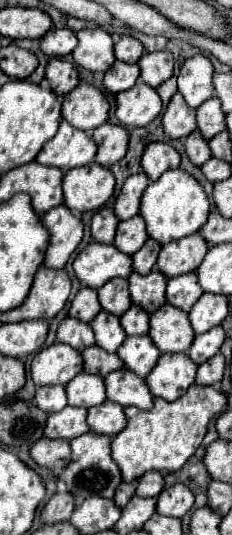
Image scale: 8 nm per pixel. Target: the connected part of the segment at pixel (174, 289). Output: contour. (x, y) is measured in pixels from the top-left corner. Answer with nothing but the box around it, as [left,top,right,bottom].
[166,272,202,310]

